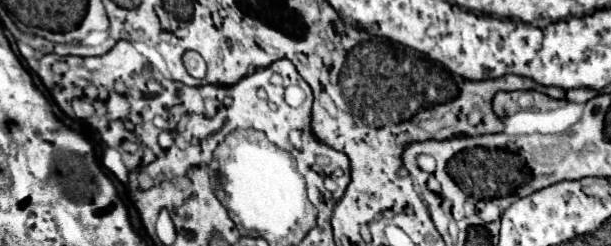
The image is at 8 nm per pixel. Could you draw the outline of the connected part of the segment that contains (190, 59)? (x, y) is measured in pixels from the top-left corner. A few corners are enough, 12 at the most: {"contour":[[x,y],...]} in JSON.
{"contour":[[199,53],[183,55],[187,73],[195,79],[205,77],[207,65]]}

